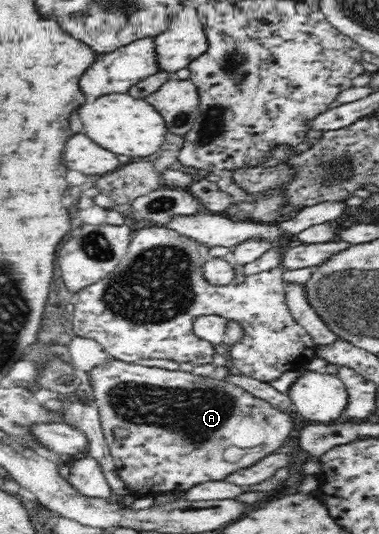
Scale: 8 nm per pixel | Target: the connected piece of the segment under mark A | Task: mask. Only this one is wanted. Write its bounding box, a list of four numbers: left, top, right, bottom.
[87,358,294,497]

